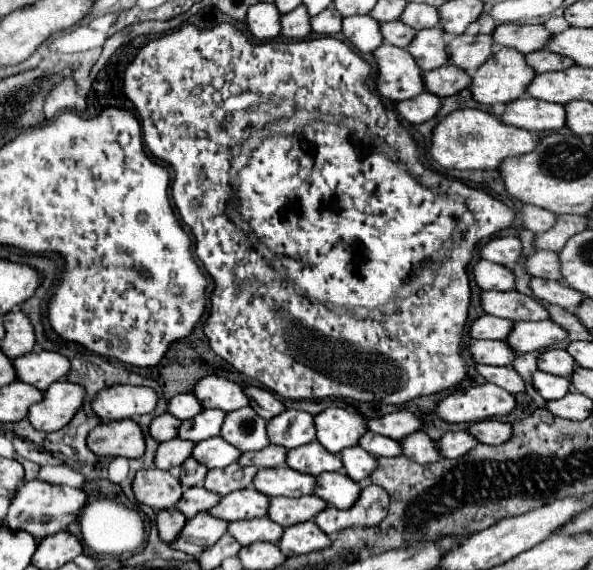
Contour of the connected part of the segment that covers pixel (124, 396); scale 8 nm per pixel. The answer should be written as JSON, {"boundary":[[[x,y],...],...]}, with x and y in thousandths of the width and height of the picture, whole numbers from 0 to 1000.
{"boundary":[[[197,675],[180,679],[164,689],[153,704],[153,718],[170,739],[197,739],[197,735],[224,735],[241,725],[258,725],[265,714],[265,693],[251,679],[228,675]]]}

